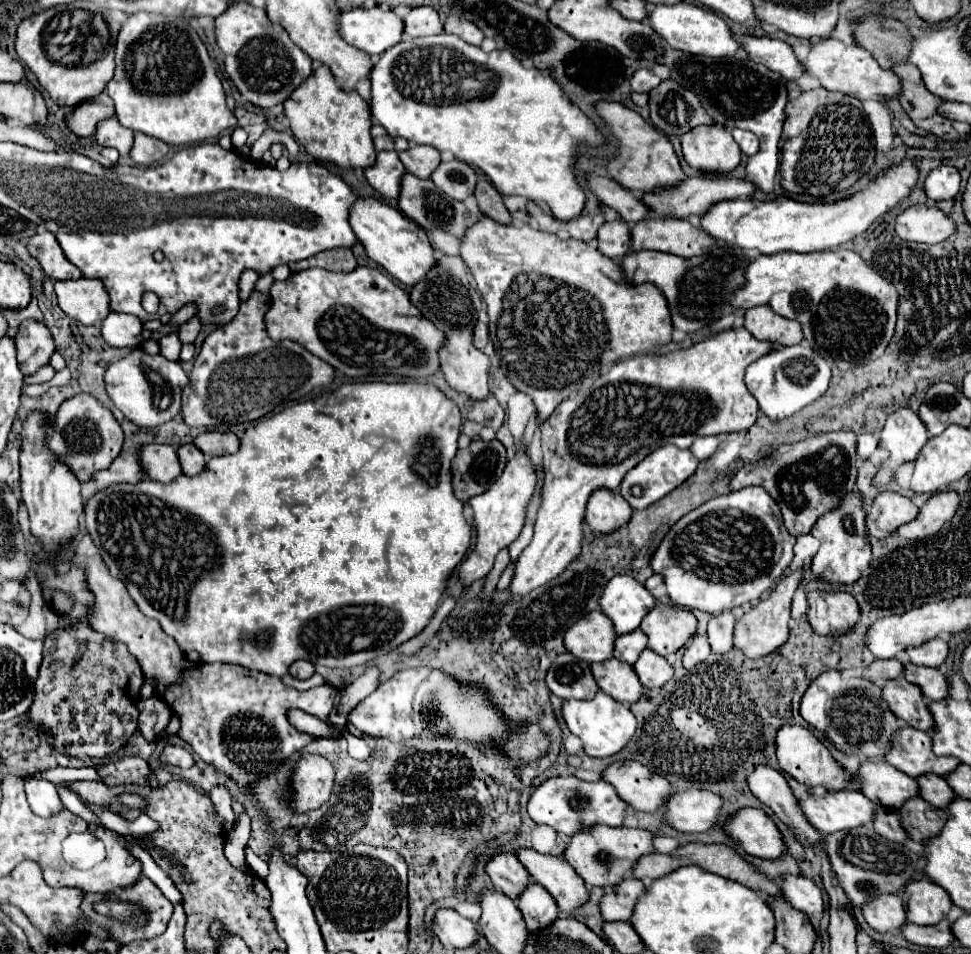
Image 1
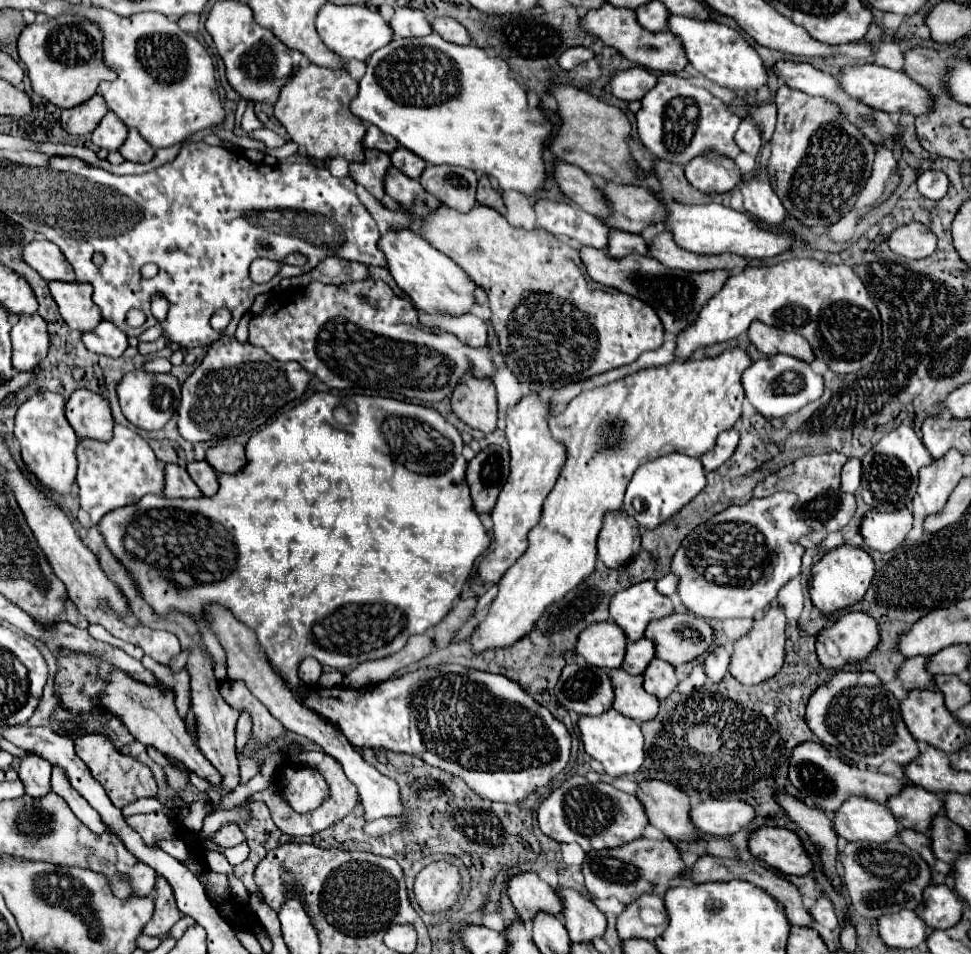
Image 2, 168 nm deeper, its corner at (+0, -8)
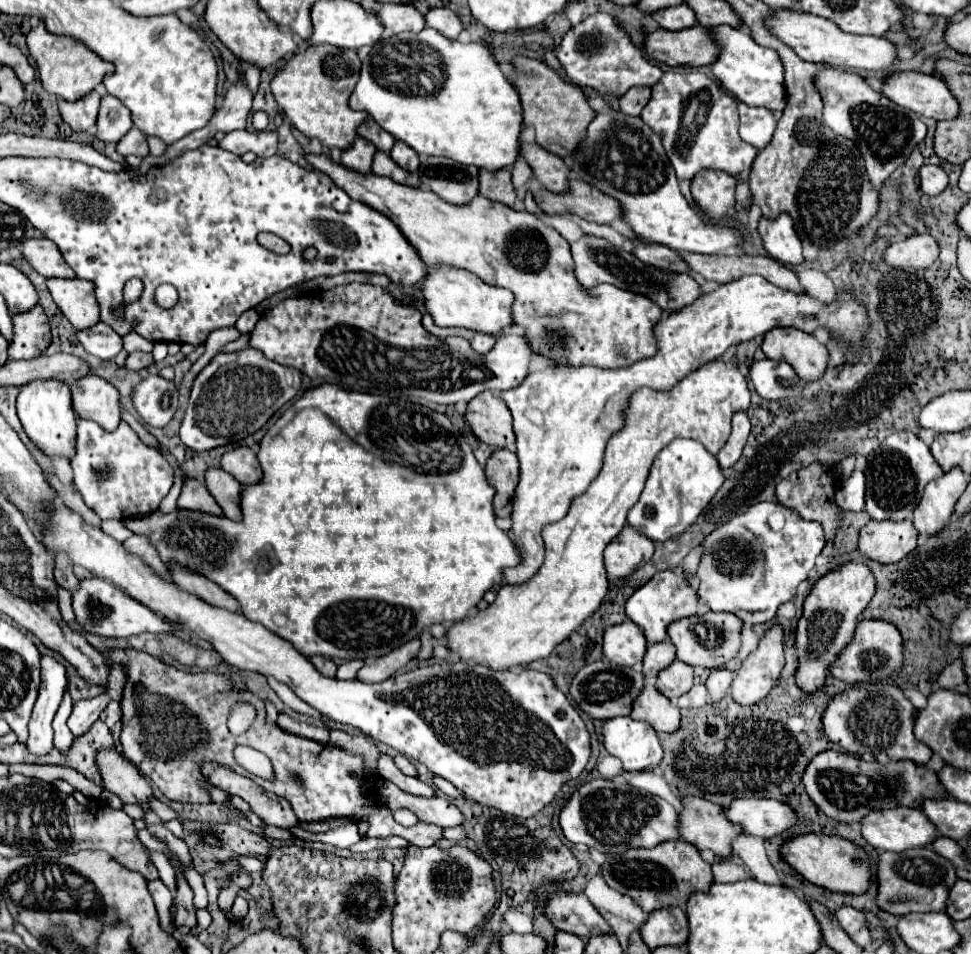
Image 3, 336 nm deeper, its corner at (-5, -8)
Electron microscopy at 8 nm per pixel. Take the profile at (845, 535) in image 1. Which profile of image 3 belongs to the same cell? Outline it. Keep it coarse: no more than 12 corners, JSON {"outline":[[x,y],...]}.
{"outline":[[860,561],[816,581],[796,625],[796,685],[824,687],[874,597]]}

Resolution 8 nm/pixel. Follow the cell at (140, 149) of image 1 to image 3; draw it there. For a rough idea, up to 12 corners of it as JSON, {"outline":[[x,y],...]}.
{"outline":[[136,127],[116,143],[120,155],[148,155],[146,137]]}

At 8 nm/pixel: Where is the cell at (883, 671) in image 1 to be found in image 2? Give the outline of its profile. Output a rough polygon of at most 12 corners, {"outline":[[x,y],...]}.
{"outline":[[911,657],[897,669],[903,689],[931,689],[927,657]]}

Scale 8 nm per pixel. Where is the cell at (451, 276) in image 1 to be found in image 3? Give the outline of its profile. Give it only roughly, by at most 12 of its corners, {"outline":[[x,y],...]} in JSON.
{"outline":[[490,391],[468,403],[466,421],[482,443],[516,441],[506,403]]}

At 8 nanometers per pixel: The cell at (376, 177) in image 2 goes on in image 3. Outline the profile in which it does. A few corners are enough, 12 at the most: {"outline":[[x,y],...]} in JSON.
{"outline":[[356,137],[342,151],[342,163],[354,171],[370,173],[378,149]]}

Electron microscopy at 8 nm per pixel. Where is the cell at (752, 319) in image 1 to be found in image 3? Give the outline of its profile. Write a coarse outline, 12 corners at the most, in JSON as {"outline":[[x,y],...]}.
{"outline":[[798,329],[764,335],[762,351],[808,383],[822,379],[828,349]]}

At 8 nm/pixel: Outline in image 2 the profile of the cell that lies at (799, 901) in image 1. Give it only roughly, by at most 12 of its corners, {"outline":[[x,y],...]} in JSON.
{"outline":[[825,897],[815,899],[809,915],[821,927],[839,925],[833,905]]}

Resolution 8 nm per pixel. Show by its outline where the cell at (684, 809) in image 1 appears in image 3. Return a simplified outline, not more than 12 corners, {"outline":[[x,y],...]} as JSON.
{"outline":[[734,799],[726,817],[770,839],[794,827],[794,809],[778,799]]}

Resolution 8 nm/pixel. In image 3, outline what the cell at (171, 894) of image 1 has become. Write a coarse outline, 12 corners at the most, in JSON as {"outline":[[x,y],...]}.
{"outline":[[148,881],[160,923],[170,933],[173,893],[162,881]]}

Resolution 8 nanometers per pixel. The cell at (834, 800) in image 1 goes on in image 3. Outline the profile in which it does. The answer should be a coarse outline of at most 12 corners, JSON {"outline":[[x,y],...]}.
{"outline":[[910,807],[870,811],[862,837],[900,853],[930,847],[938,829]]}

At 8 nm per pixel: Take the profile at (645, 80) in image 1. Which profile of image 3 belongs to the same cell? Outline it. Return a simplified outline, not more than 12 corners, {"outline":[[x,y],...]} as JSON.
{"outline":[[608,13],[572,25],[556,53],[578,85],[624,95],[656,85],[644,57]]}

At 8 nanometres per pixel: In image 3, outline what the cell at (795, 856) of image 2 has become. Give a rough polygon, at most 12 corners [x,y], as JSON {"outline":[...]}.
{"outline":[[798,835],[780,853],[836,893],[870,889],[868,853],[844,837]]}

